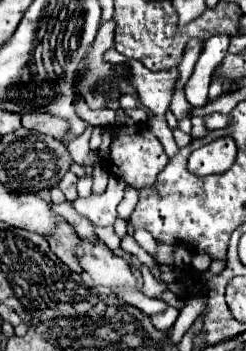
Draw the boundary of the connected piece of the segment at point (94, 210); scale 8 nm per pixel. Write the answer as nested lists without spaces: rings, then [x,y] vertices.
[[[115,176],[109,178],[109,184],[107,184],[107,190],[99,196],[91,194],[89,198],[77,198],[73,200],[73,208],[89,218],[95,226],[101,226],[101,228],[107,228],[107,226],[113,226],[115,220],[117,220],[117,204],[121,202],[123,198],[123,190],[125,190],[125,182],[123,180],[117,180]]]

